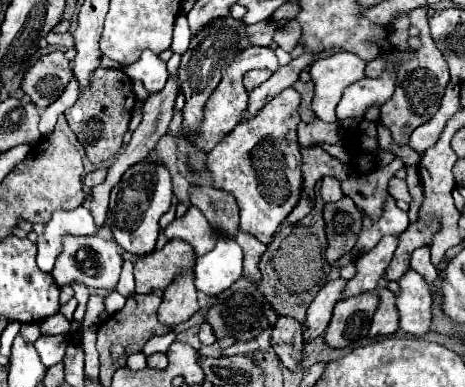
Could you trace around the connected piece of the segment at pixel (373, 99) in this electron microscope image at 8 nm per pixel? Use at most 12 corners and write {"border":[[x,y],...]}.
{"border":[[394,72],[350,84],[338,106],[340,120],[362,120],[368,106],[394,92]]}

